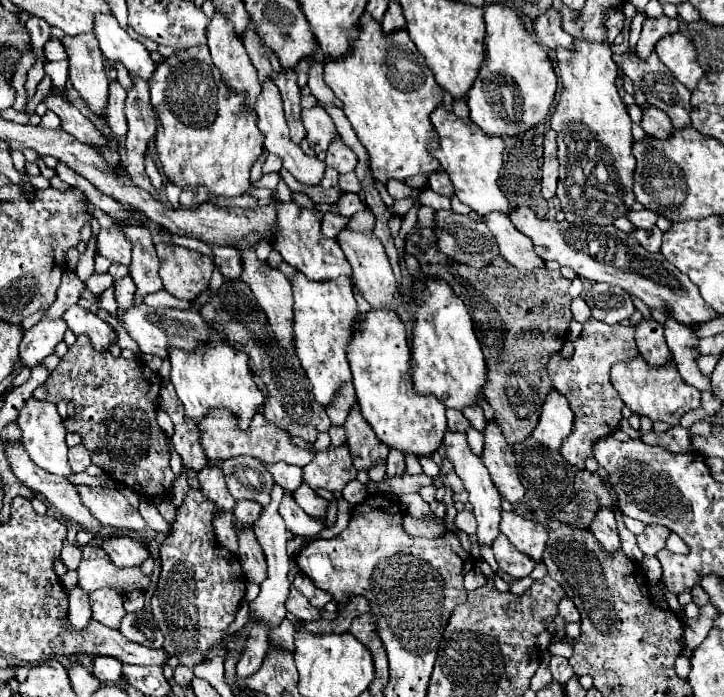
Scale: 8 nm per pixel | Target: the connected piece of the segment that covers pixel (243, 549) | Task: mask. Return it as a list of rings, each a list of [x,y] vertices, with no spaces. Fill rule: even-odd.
[[[242,529],[238,533],[238,543],[240,543],[238,557],[240,557],[240,563],[242,563],[248,583],[260,585],[266,579],[266,557],[264,557],[260,543],[256,541],[254,531]]]

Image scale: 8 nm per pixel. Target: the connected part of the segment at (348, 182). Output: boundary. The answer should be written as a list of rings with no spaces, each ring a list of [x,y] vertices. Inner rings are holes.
[[[348,173],[348,175],[340,175],[338,187],[340,187],[342,191],[352,191],[352,193],[360,193],[360,181],[356,179],[356,175],[354,175],[354,173]]]

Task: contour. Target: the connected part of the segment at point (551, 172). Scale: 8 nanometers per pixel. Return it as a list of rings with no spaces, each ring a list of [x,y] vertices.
[[[546,131],[544,135],[544,163],[542,163],[542,197],[546,201],[556,197],[558,181],[558,159],[556,159],[556,131]]]

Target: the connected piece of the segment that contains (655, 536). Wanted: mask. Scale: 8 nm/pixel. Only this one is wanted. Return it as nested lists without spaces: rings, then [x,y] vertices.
[[[648,525],[640,535],[638,535],[638,547],[644,555],[656,555],[668,537],[668,529],[662,525]]]

